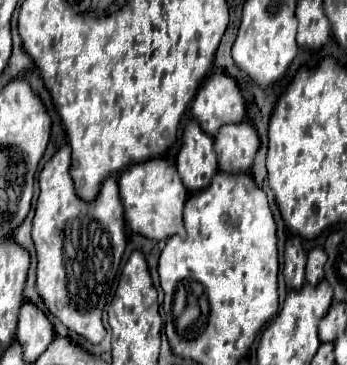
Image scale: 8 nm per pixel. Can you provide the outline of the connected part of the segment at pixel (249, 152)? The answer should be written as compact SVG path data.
M249 122L227 124L215 136L219 170L227 174L251 172L253 158L259 150L259 136Z

